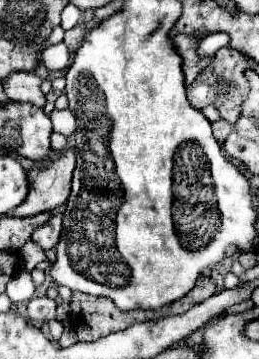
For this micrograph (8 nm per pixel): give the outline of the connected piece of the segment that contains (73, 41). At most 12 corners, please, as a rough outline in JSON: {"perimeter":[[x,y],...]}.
{"perimeter":[[89,19],[85,25],[65,31],[65,45],[77,51],[83,35],[99,23]]}

